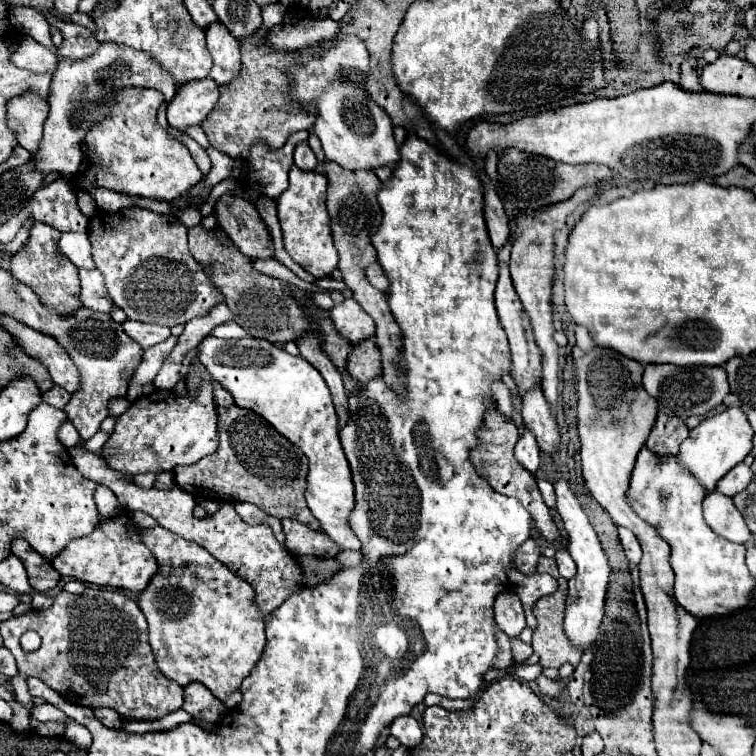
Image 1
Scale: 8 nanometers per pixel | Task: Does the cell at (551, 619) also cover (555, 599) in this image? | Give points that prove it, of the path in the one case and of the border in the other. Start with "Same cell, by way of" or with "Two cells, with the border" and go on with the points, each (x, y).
Same cell, by way of (556, 608)

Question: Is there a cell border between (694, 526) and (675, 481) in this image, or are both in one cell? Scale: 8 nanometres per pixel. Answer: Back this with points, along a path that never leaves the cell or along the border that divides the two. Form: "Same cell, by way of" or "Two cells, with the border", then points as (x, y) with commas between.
Same cell, by way of (687, 505)

